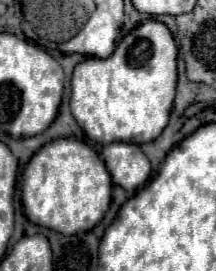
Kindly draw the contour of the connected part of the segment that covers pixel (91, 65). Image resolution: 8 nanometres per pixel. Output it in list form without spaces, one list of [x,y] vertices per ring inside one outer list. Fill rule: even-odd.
[[[146,21],[128,33],[108,59],[88,57],[74,67],[70,111],[84,133],[100,143],[150,143],[168,125],[178,79],[178,49],[164,23]]]

